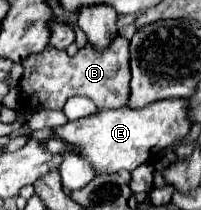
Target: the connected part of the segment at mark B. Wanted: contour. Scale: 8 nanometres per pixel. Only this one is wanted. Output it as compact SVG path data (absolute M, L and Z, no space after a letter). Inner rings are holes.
M118 36L114 44L110 44L108 52L92 52L92 48L82 48L74 58L70 58L64 50L56 50L52 46L44 48L44 52L30 56L22 62L24 74L20 78L20 94L28 88L28 98L36 98L40 108L62 110L66 100L80 94L90 96L98 110L112 110L126 106L130 94L130 66L128 66L128 40Z

